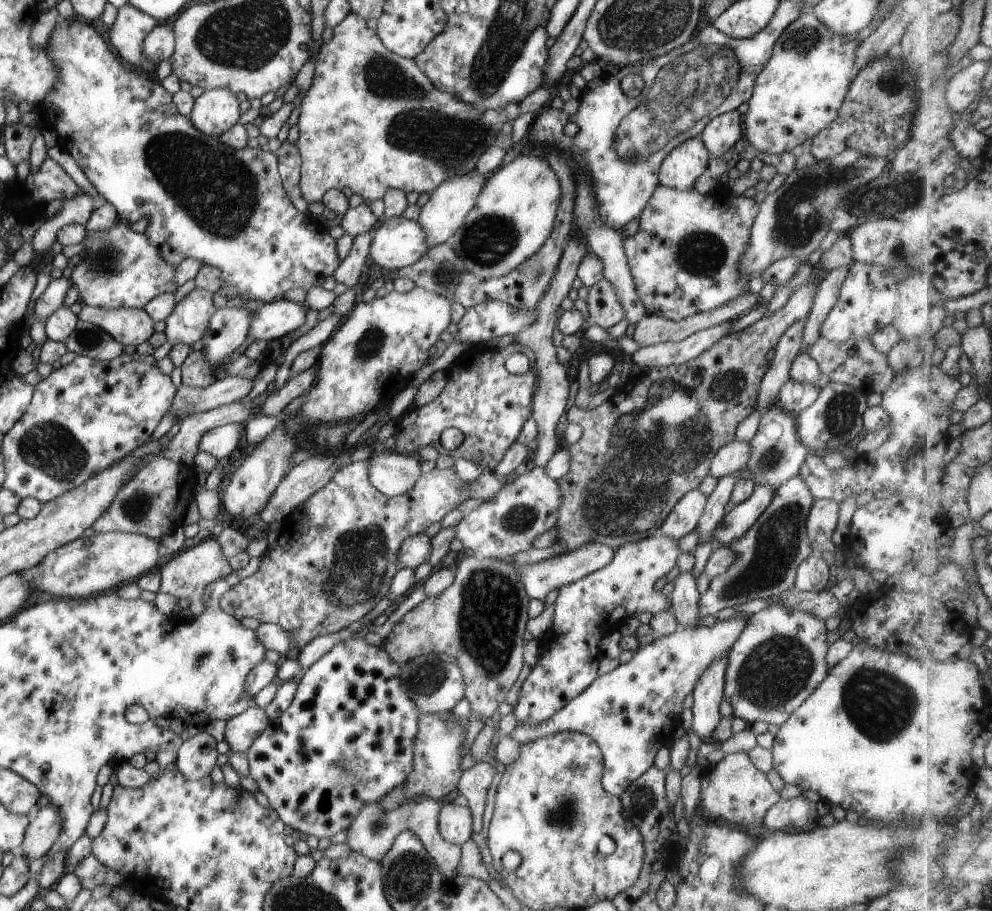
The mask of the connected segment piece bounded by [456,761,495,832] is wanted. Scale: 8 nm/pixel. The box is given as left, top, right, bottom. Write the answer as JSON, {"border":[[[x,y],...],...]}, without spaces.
{"border":[[[483,761],[470,766],[460,774],[456,788],[458,794],[462,794],[467,800],[466,807],[472,816],[472,832],[481,830],[485,795],[493,774],[495,774],[495,767]]]}

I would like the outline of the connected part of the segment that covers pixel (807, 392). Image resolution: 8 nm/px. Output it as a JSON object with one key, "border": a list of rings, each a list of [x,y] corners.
{"border":[[[788,378],[780,387],[776,404],[779,408],[797,416],[816,398],[820,388],[813,383],[800,383]]]}

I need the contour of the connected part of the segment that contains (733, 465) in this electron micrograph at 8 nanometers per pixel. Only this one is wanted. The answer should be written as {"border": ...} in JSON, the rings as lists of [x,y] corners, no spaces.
{"border":[[[731,439],[712,456],[708,474],[718,480],[723,475],[742,470],[746,466],[750,450],[749,442]]]}

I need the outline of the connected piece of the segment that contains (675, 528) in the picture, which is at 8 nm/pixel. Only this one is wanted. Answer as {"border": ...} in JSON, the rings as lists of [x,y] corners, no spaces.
{"border":[[[698,487],[687,491],[672,507],[669,514],[663,519],[658,533],[674,539],[685,536],[696,528],[696,524],[707,497]]]}

